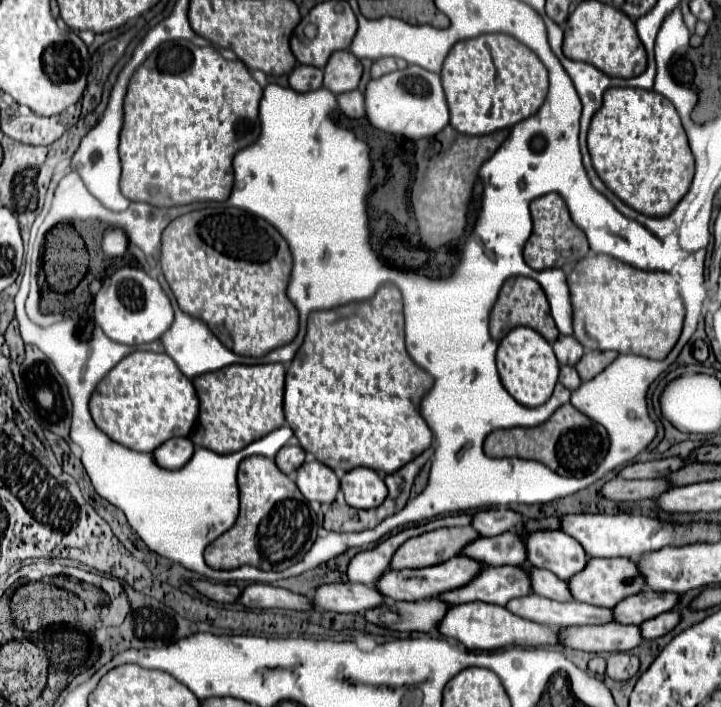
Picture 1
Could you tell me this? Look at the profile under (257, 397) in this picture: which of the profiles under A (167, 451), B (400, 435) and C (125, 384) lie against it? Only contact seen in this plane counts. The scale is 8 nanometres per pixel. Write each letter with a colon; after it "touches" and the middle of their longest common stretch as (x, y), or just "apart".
A: touches (192, 442)
B: touches (283, 395)
C: touches (199, 406)

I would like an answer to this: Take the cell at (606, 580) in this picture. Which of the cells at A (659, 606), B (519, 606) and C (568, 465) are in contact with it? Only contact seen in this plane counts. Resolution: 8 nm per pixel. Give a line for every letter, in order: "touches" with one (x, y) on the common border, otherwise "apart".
A: touches (630, 596)
B: touches (591, 604)
C: apart

